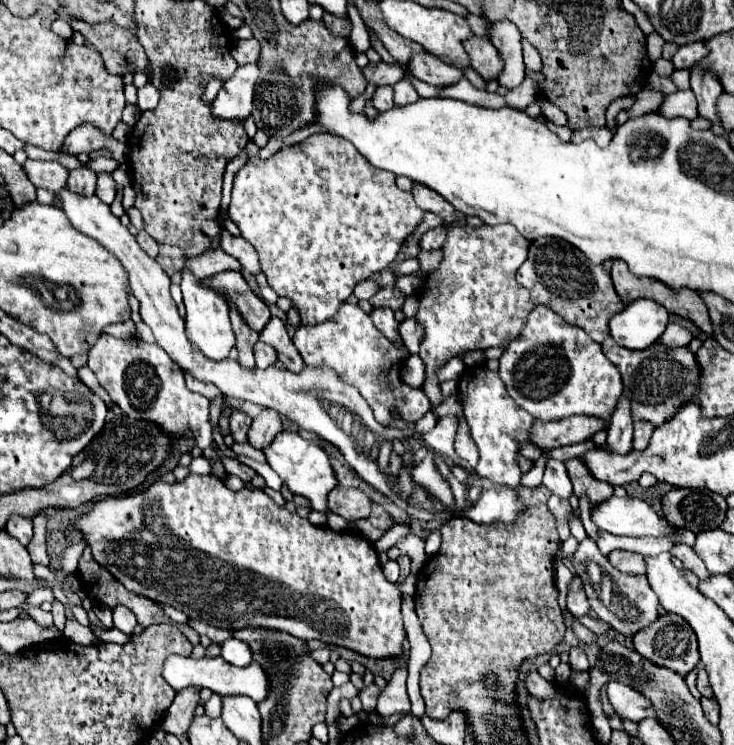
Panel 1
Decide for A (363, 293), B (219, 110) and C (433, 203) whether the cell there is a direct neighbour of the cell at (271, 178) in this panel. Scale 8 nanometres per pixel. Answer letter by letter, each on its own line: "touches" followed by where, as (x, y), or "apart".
A: touches (358, 283)
B: apart
C: touches (417, 203)

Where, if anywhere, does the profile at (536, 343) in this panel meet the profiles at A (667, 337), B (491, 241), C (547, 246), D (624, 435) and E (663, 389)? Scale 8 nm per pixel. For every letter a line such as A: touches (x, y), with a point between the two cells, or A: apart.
A: apart
B: touches (523, 326)
C: touches (569, 322)
D: touches (615, 408)
E: touches (615, 367)

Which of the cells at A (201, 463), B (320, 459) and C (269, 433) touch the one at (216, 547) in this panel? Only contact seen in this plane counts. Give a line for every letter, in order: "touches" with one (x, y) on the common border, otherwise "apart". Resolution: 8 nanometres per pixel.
A: touches (200, 474)
B: touches (338, 531)
C: apart

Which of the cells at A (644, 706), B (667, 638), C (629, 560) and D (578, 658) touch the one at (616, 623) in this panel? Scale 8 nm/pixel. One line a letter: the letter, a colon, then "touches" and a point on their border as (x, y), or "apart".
A: apart
B: touches (646, 625)
C: touches (623, 571)
D: apart

